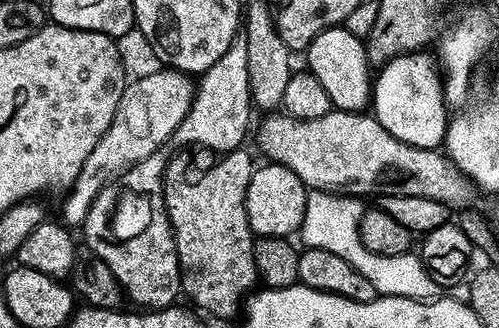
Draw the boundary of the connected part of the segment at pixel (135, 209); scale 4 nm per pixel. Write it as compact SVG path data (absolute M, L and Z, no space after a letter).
M158 150L129 167L115 183L106 186L95 197L83 222L85 229L84 246L111 269L115 281L121 286L124 298L138 303L141 309L172 307L178 302L177 294L182 294L181 266L177 256L177 246L173 237L173 226L165 208L165 151Z

